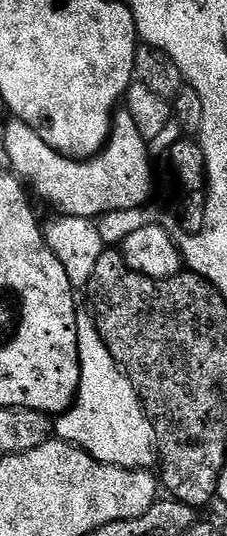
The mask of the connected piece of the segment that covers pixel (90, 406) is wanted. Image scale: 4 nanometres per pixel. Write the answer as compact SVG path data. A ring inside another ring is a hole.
M92 311L79 316L79 347L81 349L81 381L77 398L70 411L62 412L55 420L56 439L73 444L104 464L120 468L149 470L158 463L153 421L137 396L135 386L121 365L111 358L111 350L103 342Z

